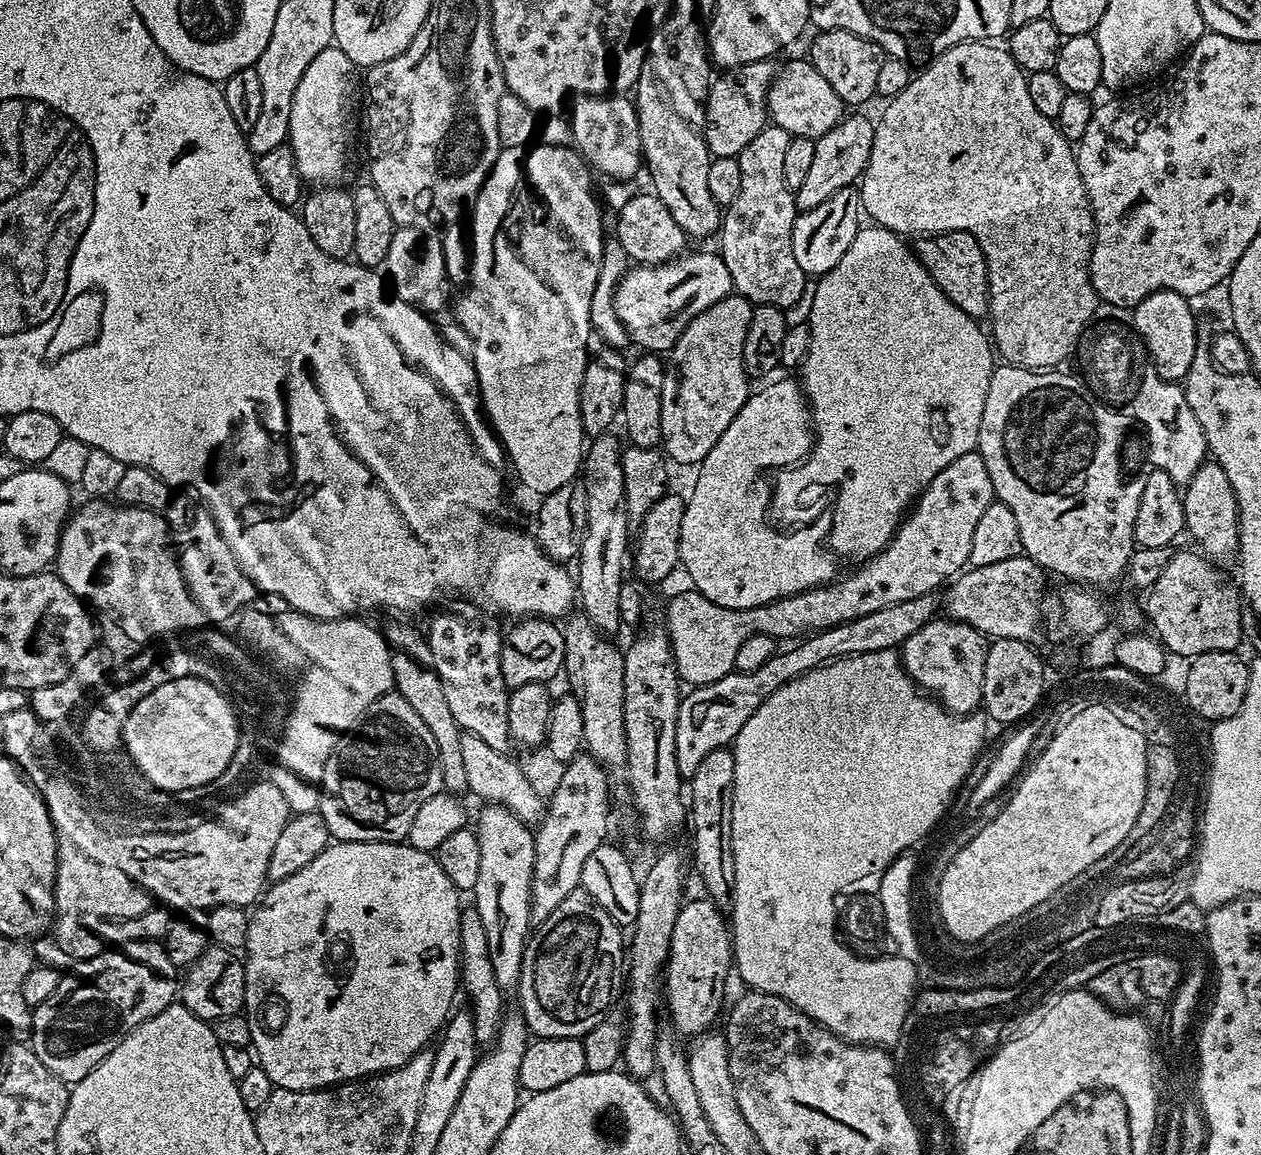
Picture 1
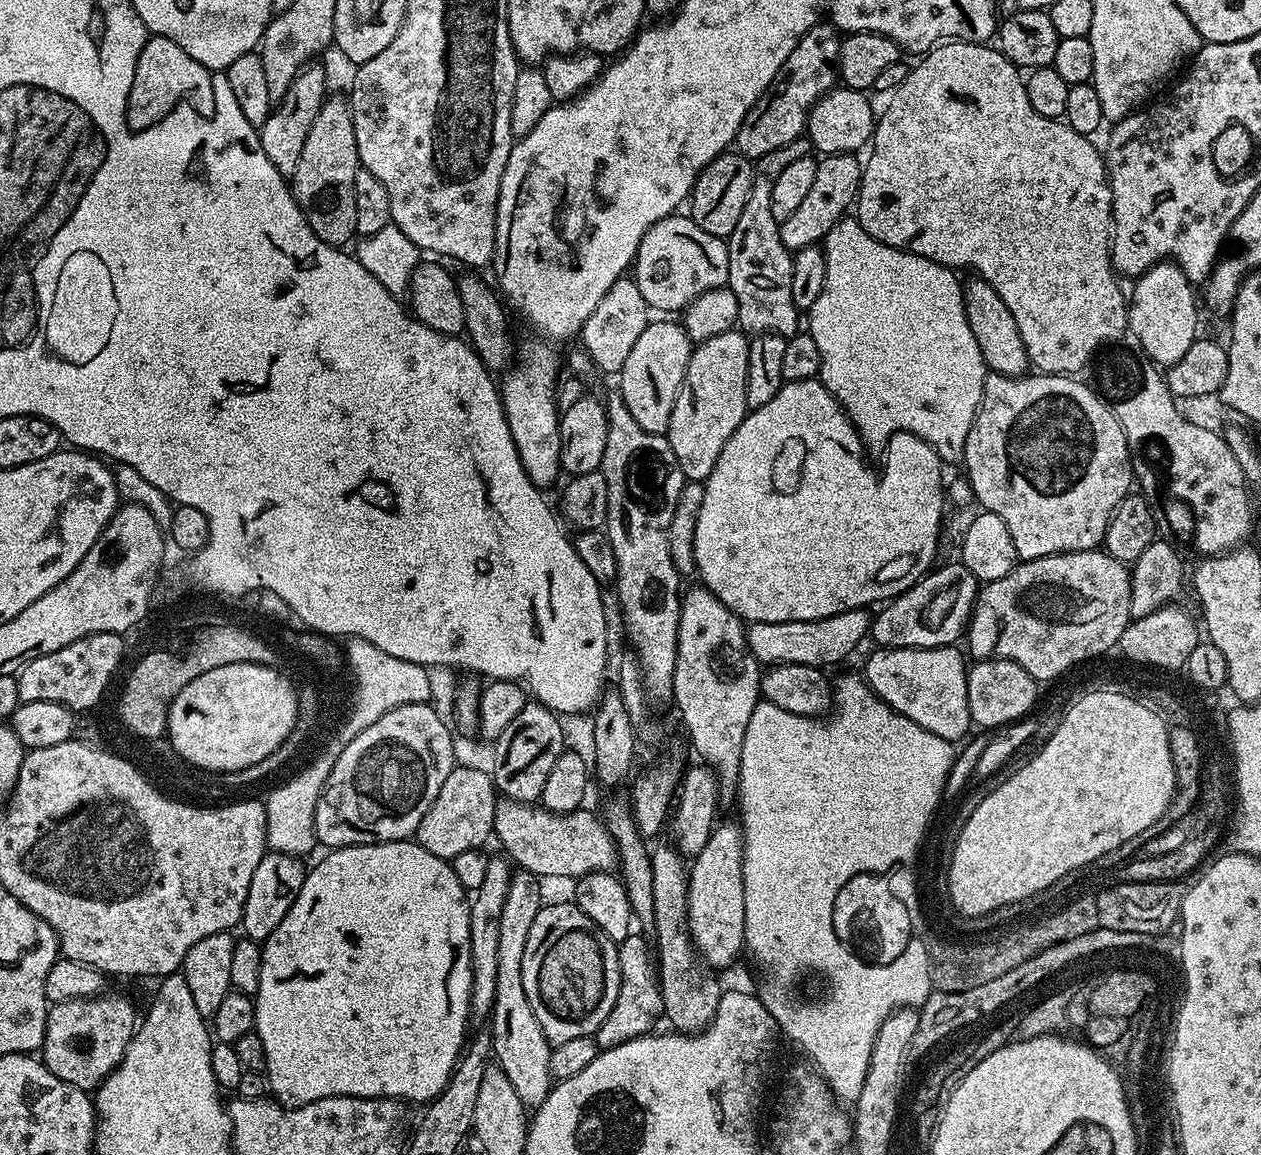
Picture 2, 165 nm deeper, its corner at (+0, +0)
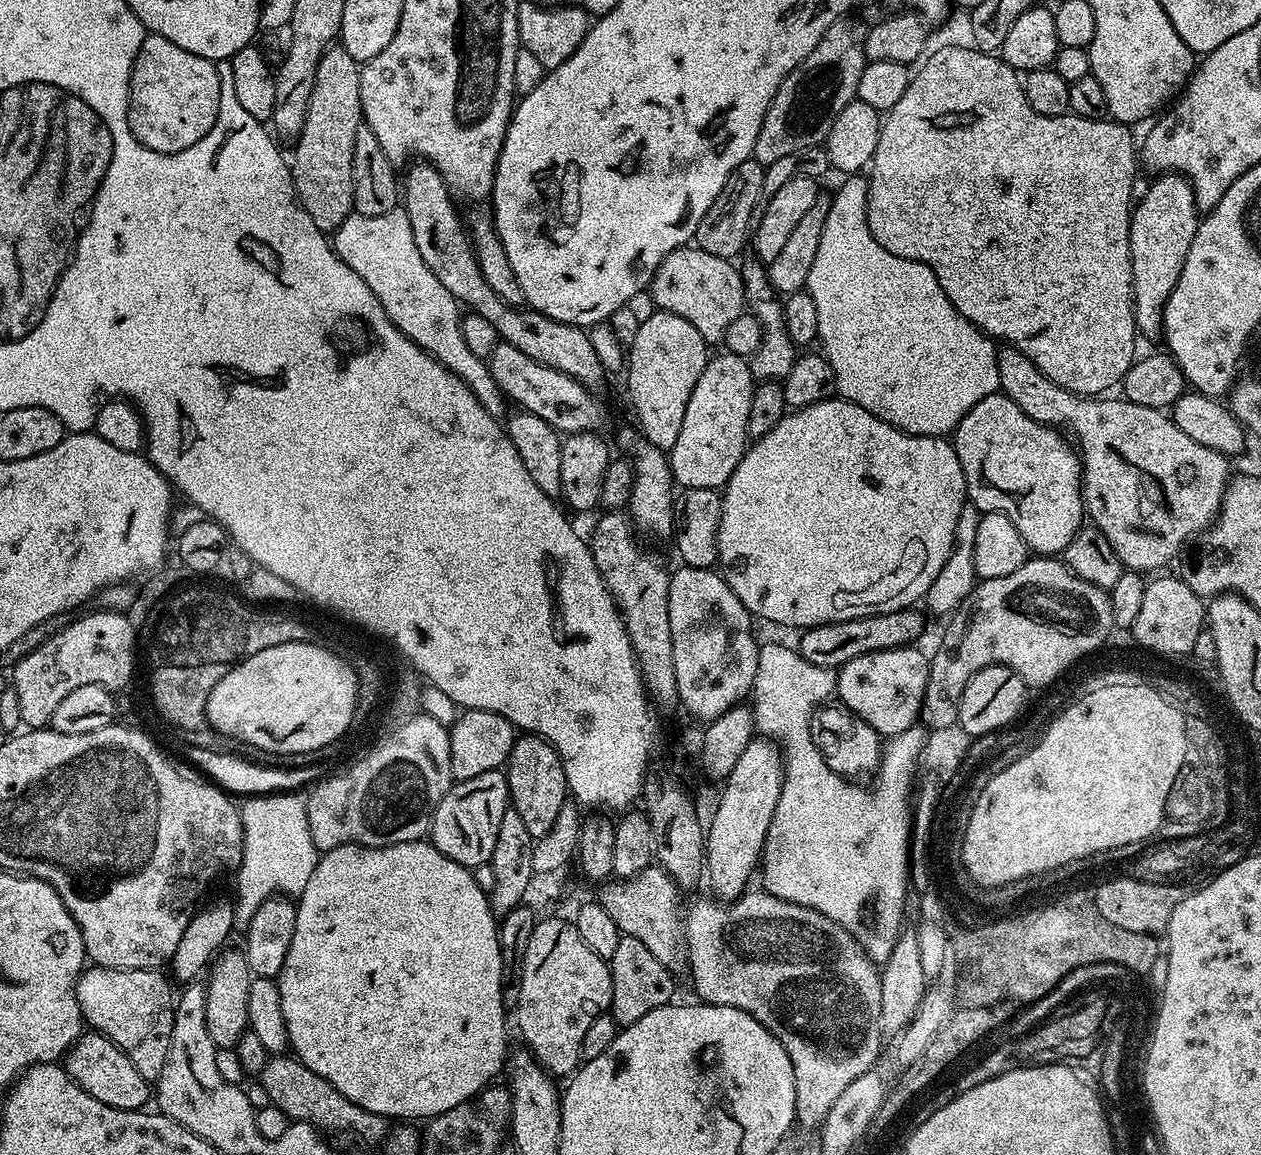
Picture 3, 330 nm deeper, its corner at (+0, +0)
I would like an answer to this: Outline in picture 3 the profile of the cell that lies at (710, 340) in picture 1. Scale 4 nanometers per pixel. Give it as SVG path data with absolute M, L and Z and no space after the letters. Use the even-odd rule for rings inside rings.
M724 350L721 353L721 356L713 355L702 370L702 378L698 378L690 402L686 402L678 442L674 442L670 453L672 479L681 489L723 489L750 440L748 419L754 387L752 365L745 357L735 356L733 352Z

